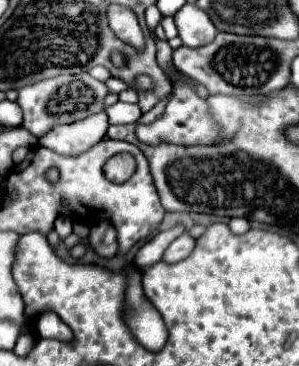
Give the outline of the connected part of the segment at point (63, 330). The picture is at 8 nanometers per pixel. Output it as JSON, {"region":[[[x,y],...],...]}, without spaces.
{"region":[[[45,312],[37,318],[35,322],[35,332],[41,338],[53,338],[53,340],[61,340],[61,342],[69,342],[71,340],[71,330],[65,322],[61,322],[57,318],[57,314],[53,312]]]}

